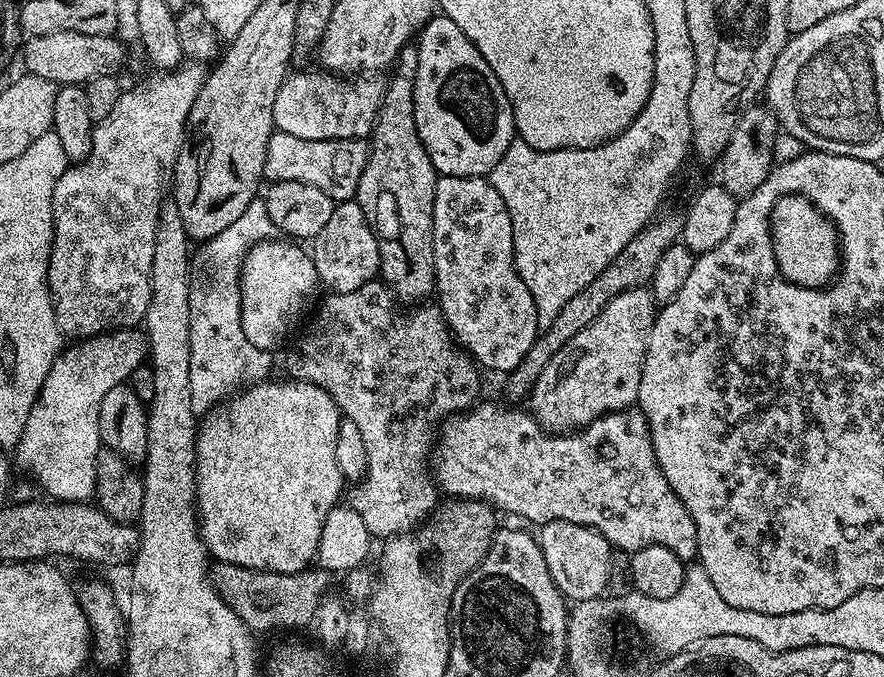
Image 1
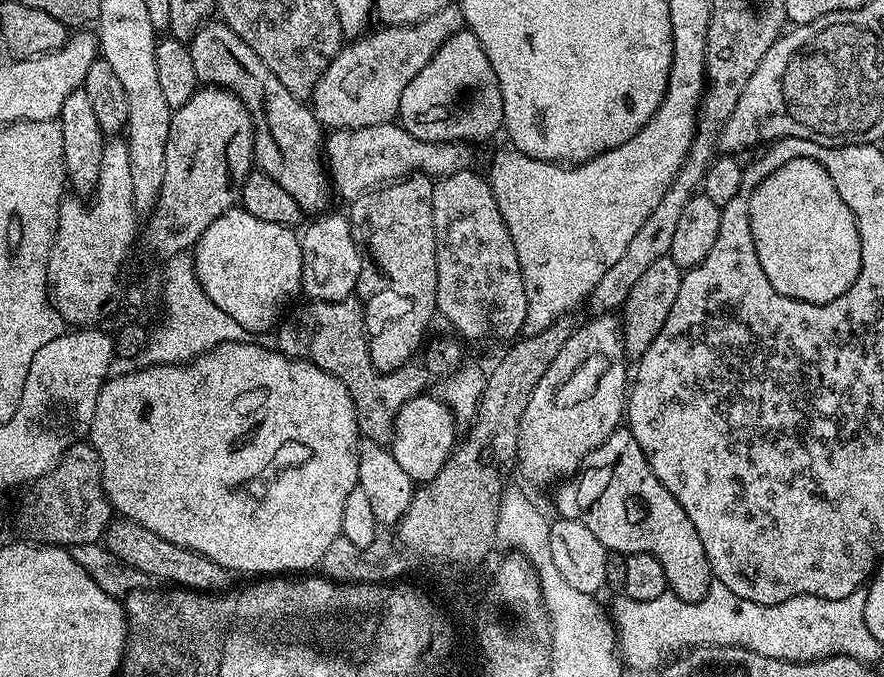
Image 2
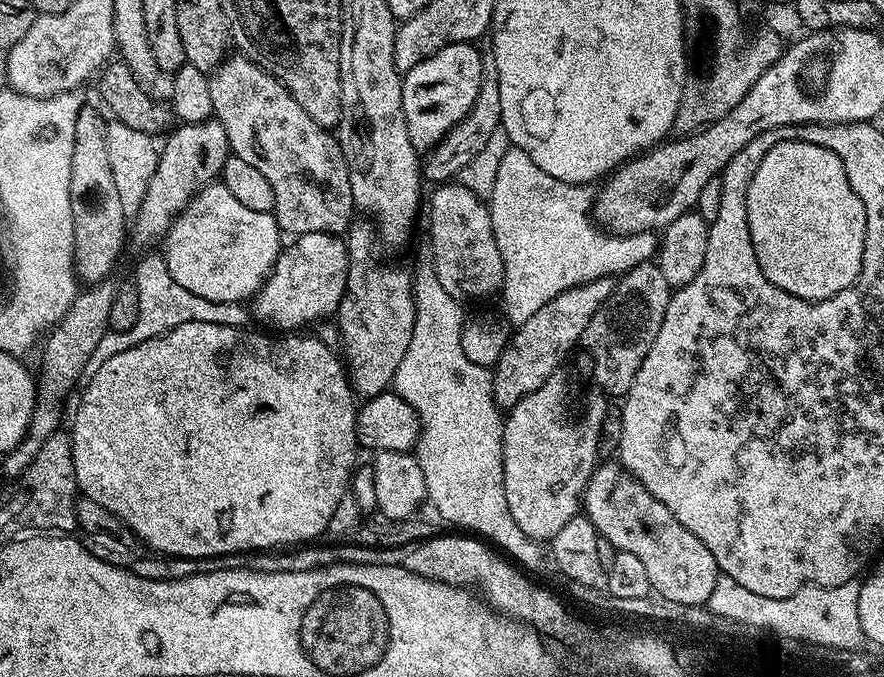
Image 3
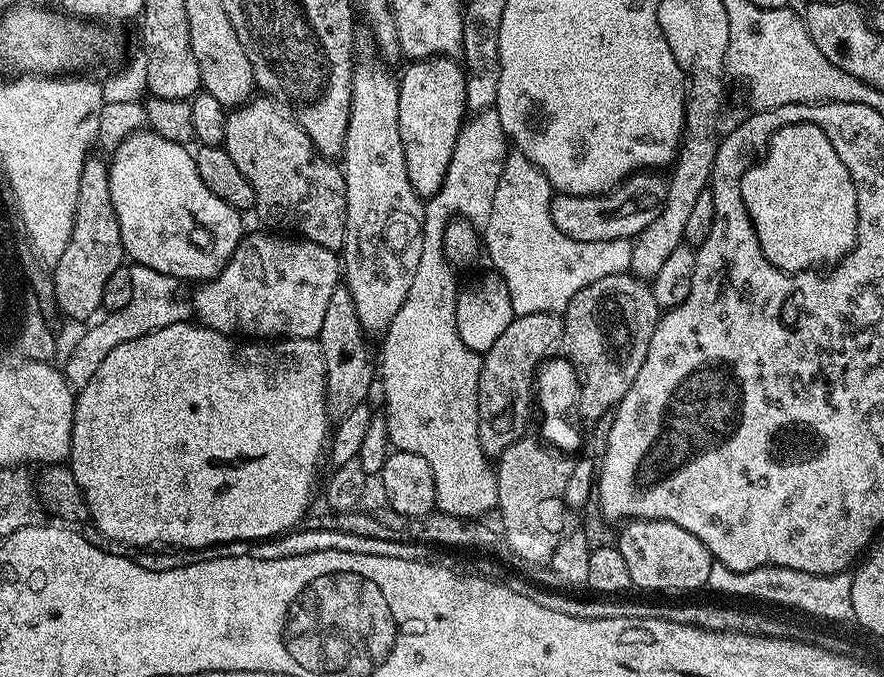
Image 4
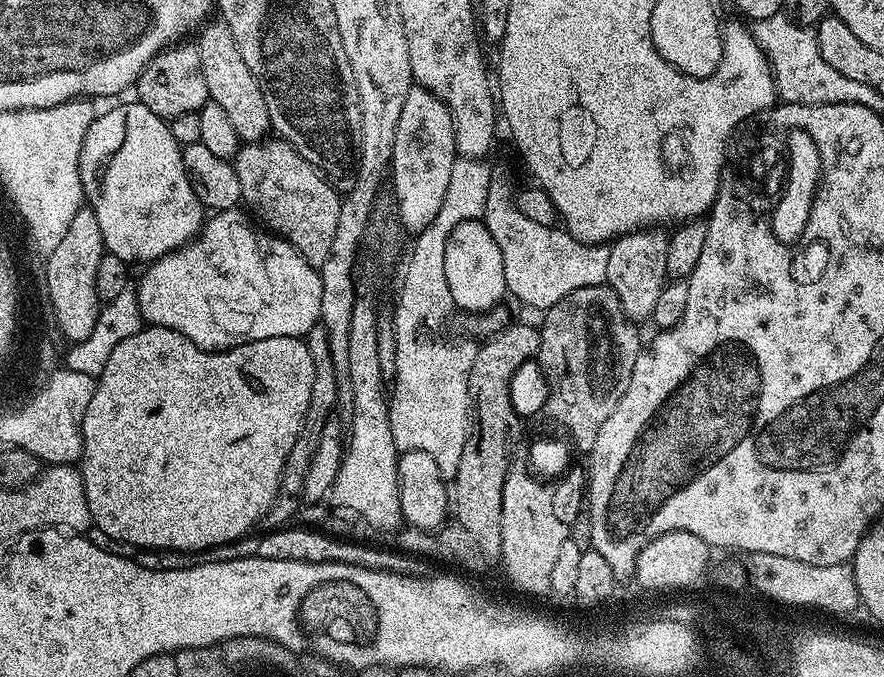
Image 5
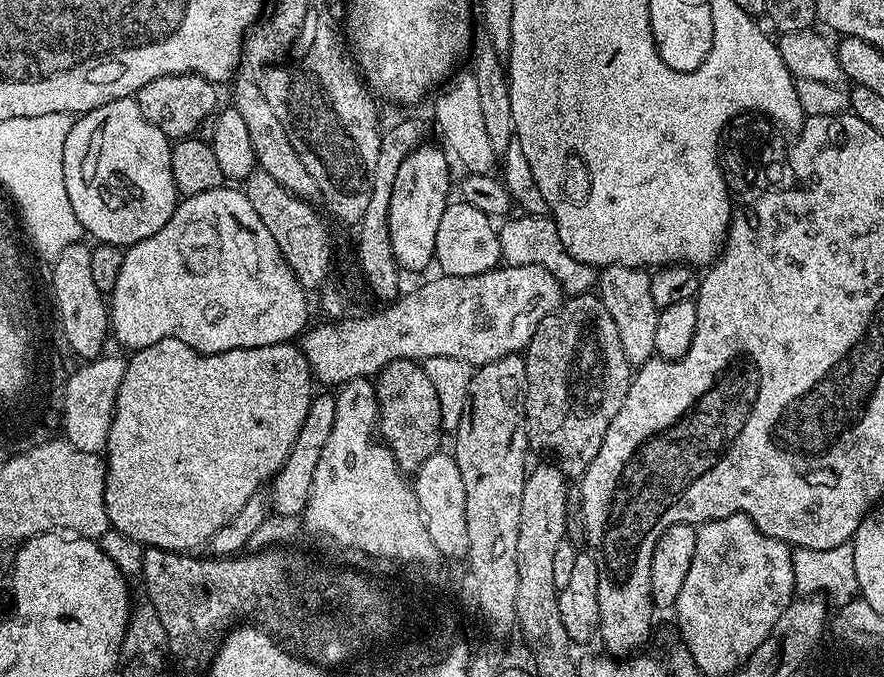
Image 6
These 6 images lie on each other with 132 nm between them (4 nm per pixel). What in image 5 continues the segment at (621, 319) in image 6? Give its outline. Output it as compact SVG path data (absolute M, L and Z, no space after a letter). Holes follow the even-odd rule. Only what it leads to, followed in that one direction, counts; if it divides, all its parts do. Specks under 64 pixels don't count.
M641 228L638 232L628 232L611 241L608 253L610 259L606 266L606 282L618 294L618 302L628 319L633 322L647 321L658 303L658 294L668 280L666 254L668 253L667 231L655 228Z

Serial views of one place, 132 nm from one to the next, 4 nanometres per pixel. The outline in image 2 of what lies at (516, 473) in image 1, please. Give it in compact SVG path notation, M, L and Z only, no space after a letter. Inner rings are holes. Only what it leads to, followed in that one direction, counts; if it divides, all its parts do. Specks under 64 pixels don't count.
M421 394L410 398L410 402L400 407L392 423L390 437L392 457L394 462L398 462L398 466L402 466L402 470L406 470L406 474L410 474L413 482L434 478L434 474L442 470L442 466L448 461L458 442L456 417L435 395L428 395ZM627 427L612 432L584 459L579 472L567 477L556 490L557 513L563 519L579 519L609 552L654 554L662 562L662 570L666 570L669 589L678 598L698 602L712 587L712 567L694 522L678 506L678 498L658 482L646 454L642 454L642 446Z

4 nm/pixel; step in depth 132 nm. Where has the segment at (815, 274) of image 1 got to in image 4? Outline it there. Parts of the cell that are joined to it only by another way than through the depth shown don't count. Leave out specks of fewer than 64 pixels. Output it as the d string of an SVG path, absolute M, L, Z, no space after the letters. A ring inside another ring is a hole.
M784 124L767 140L766 148L768 148L768 153L765 154L764 161L761 164L754 165L753 168L745 167L740 174L742 202L746 202L746 210L750 214L754 230L758 234L758 242L762 246L762 254L775 268L781 268L782 271L789 274L794 272L807 272L820 266L816 264L829 263L828 265L831 265L833 262L843 260L850 249L856 245L858 198L856 197L856 187L852 181L850 170L846 170L842 158L838 158L838 150L834 150L834 146L830 146L830 138L826 138L826 134L822 134L822 130L813 124Z

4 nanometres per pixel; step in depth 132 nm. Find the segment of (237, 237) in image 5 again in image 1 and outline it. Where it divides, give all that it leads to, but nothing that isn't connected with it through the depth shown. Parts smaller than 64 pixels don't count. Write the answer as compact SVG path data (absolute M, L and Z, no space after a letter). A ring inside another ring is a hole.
M355 199L337 203L336 209L330 214L330 222L326 222L326 226L322 226L322 230L318 230L318 234L310 241L310 255L312 265L318 270L321 285L332 292L358 290L358 286L377 279L380 270L380 247L376 241L376 231Z

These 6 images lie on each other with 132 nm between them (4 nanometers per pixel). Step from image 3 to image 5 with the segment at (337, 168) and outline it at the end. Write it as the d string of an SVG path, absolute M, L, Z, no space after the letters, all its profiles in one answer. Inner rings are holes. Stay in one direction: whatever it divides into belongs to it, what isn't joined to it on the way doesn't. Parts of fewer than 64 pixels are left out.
M279 138L241 143L232 165L238 174L240 199L245 205L249 204L247 207L251 215L266 226L267 231L294 246L294 250L298 250L306 262L317 266L326 262L338 230L342 203L341 193L332 189L335 187L328 177L306 162L306 158L302 158L294 146Z

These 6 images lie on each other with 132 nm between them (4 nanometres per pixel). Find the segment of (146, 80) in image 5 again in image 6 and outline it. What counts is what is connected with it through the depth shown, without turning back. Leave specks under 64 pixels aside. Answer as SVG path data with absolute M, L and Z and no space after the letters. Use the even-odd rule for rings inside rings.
M187 72L154 78L154 82L146 82L146 86L142 86L142 90L136 92L134 103L139 112L146 114L152 125L162 130L163 136L175 142L195 137L198 126L202 126L204 119L217 111L216 92L218 92L217 85L212 81L193 72Z

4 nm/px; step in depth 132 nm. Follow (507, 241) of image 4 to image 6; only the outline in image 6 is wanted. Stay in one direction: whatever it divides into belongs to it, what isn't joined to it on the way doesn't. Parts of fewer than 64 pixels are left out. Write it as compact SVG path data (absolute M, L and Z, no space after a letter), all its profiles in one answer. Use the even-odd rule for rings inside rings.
M516 214L505 219L499 225L498 231L500 234L500 255L505 265L530 266L533 264L542 266L546 270L550 270L550 274L554 274L561 289L568 294L589 291L597 283L597 269L593 268L591 264L578 262L565 250L558 238L556 223L548 216Z

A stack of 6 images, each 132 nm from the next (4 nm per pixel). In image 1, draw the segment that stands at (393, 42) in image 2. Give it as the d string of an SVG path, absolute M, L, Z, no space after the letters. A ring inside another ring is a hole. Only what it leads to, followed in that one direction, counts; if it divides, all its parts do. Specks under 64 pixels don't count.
M326 70L316 72L300 72L289 75L283 86L275 95L272 107L273 127L294 137L304 138L307 141L324 140L359 140L367 139L376 125L377 115L380 112L381 102L384 98L385 81L374 76L362 76L356 84L345 84L345 79L336 77Z

